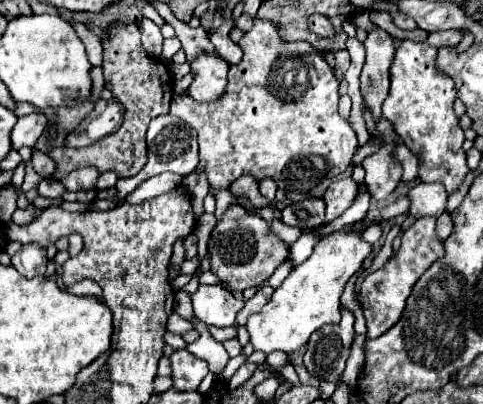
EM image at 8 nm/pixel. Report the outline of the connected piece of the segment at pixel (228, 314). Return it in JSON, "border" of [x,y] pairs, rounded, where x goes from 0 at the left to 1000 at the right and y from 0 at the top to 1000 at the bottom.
{"border":[[[414,705],[398,730],[402,780],[427,804],[472,809],[484,804],[489,775],[505,760],[505,745],[489,740],[460,705]]]}

